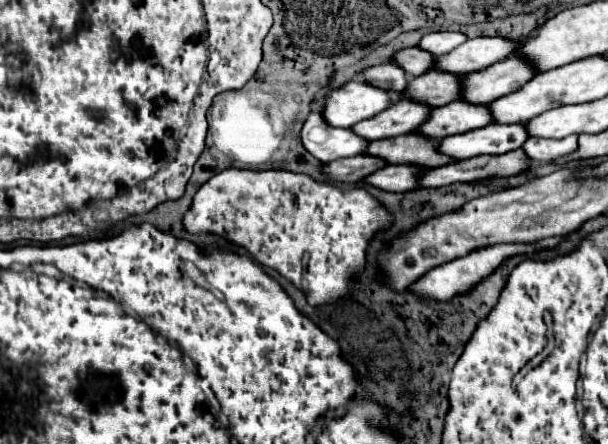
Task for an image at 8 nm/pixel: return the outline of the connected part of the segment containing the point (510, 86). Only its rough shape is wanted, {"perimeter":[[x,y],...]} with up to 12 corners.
{"perimeter":[[518,56],[458,78],[462,100],[490,104],[534,70]]}

